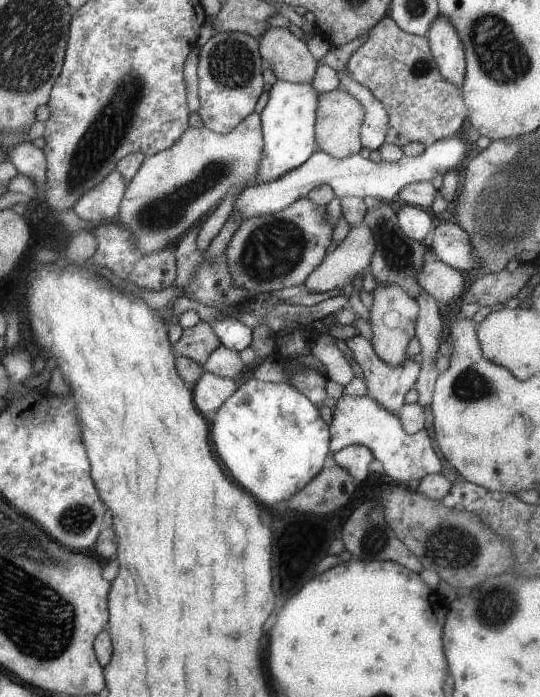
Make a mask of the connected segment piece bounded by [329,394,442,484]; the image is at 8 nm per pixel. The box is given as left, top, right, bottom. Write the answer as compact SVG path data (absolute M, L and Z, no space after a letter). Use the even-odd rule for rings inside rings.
M342 395L337 400L333 412L329 431L332 442L329 450L337 453L348 445L360 444L369 448L376 460L383 464L384 474L392 480L398 480L400 484L407 484L410 480L420 480L427 474L440 473L442 464L438 454L432 447L432 440L426 429L410 434L404 429L399 415L392 414L386 407L368 395L354 397Z

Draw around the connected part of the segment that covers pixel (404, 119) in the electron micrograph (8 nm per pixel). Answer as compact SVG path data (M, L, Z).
M383 18L382 22L378 22L370 30L368 40L350 56L346 69L352 80L367 88L384 105L388 114L388 144L402 148L408 142L420 142L428 147L434 142L453 137L466 120L467 106L462 102L462 89L454 86L454 82L450 82L441 74L427 36L407 33L393 18Z

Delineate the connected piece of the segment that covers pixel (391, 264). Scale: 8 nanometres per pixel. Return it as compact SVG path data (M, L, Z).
M382 201L380 206L373 206L368 209L366 216L364 216L363 223L372 230L375 240L375 251L372 255L369 271L376 279L377 284L396 284L402 290L408 292L408 296L418 296L422 286L416 280L416 272L420 272L422 264L424 264L424 246L420 241L412 240L406 236L400 226L398 226L397 213L391 208L391 203Z

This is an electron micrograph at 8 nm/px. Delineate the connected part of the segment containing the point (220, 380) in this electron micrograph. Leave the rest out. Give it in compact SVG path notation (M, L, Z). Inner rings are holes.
M203 372L194 386L194 402L202 414L217 412L238 390L236 380L221 377L214 373Z

